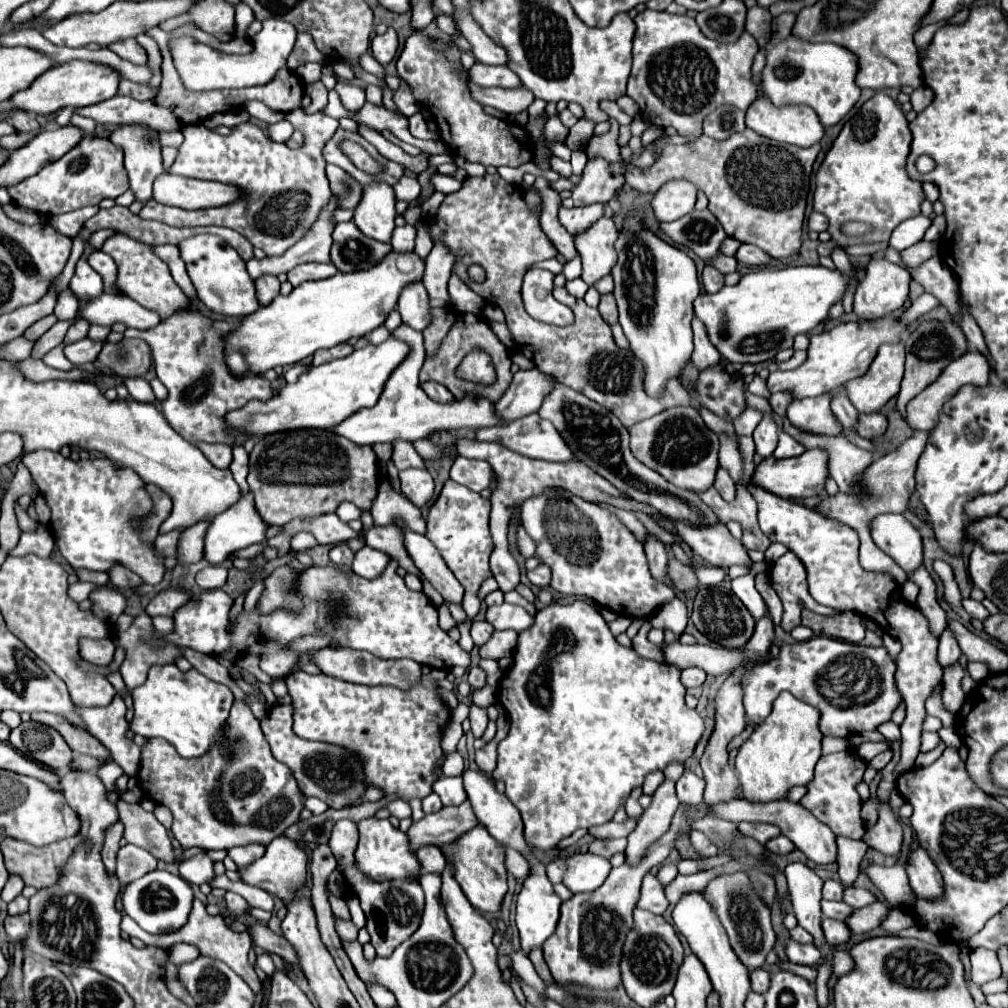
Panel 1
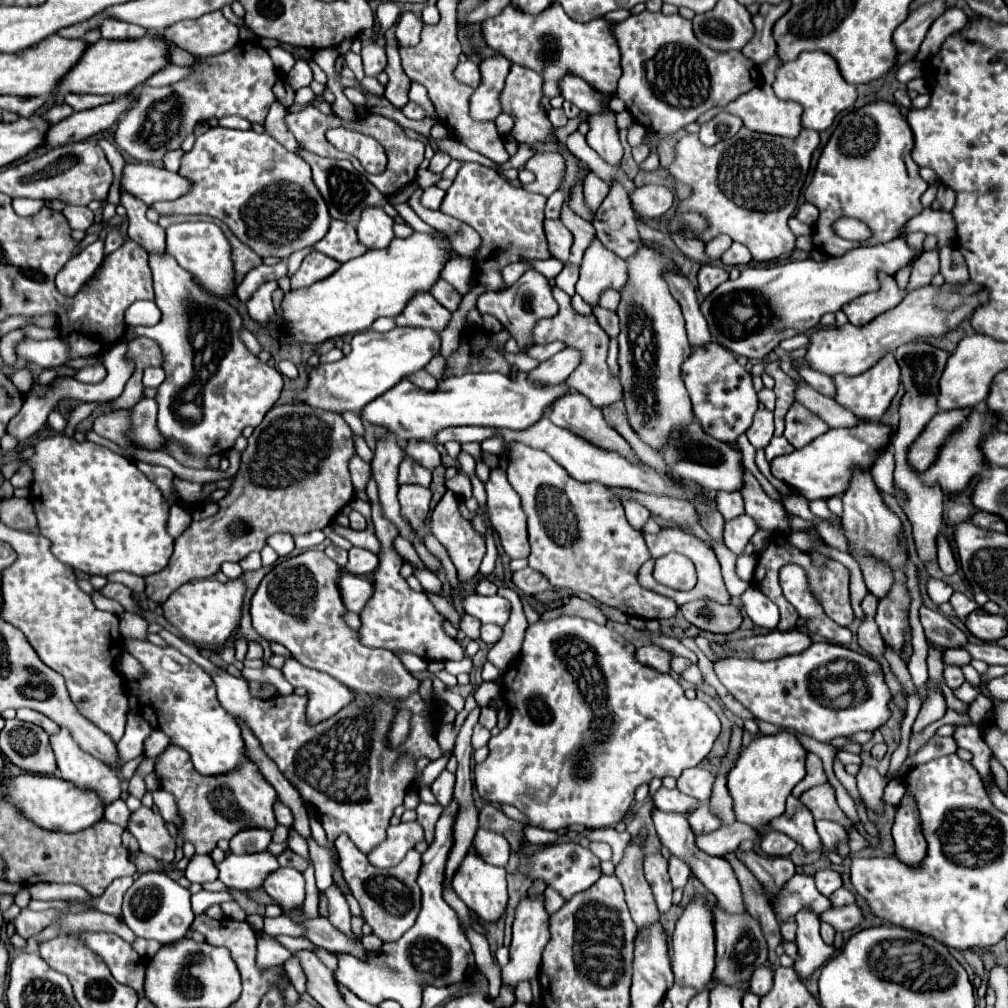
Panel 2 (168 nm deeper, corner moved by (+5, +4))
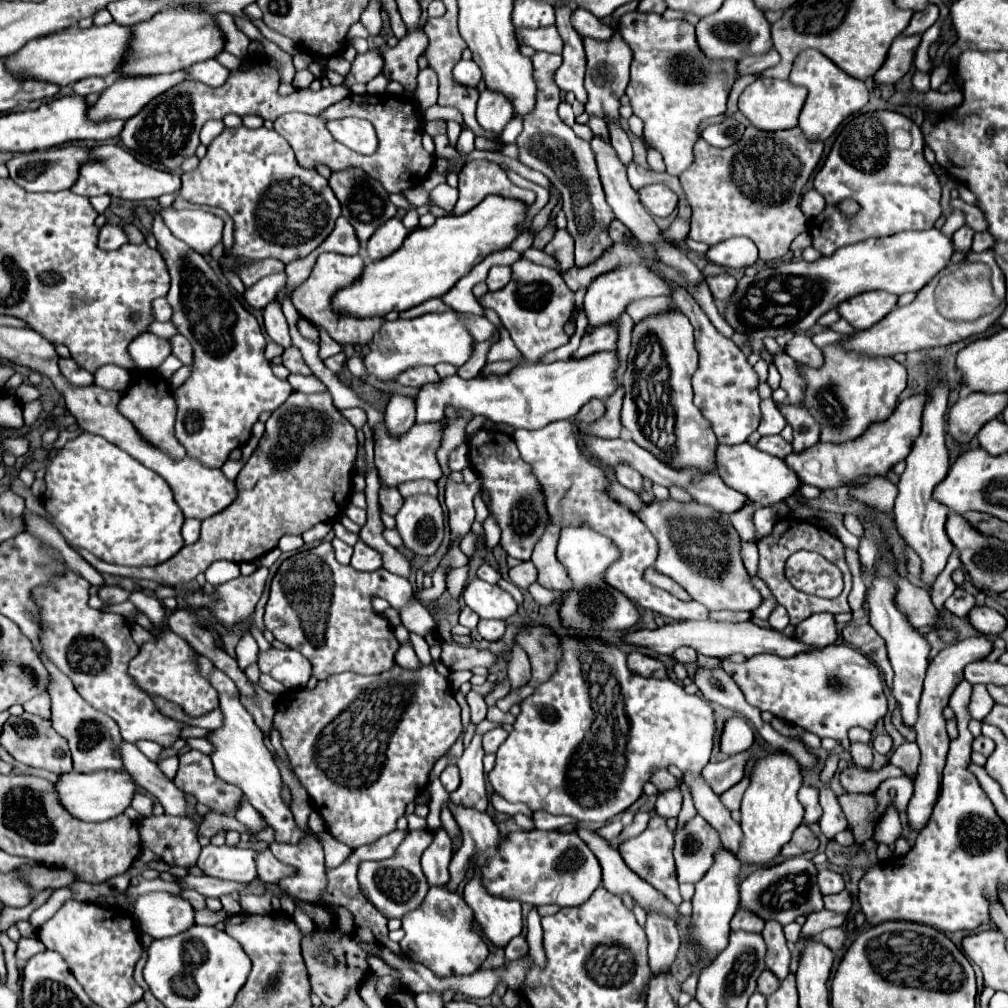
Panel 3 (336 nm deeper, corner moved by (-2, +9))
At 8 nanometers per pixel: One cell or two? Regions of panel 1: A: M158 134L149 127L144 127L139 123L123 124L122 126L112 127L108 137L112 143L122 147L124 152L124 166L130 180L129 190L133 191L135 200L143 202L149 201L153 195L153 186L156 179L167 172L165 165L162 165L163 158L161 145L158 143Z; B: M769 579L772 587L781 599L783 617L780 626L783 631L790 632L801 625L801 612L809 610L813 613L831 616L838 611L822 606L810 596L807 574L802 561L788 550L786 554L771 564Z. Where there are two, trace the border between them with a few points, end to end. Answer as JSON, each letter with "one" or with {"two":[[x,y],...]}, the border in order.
{"A":"one","B":"one"}

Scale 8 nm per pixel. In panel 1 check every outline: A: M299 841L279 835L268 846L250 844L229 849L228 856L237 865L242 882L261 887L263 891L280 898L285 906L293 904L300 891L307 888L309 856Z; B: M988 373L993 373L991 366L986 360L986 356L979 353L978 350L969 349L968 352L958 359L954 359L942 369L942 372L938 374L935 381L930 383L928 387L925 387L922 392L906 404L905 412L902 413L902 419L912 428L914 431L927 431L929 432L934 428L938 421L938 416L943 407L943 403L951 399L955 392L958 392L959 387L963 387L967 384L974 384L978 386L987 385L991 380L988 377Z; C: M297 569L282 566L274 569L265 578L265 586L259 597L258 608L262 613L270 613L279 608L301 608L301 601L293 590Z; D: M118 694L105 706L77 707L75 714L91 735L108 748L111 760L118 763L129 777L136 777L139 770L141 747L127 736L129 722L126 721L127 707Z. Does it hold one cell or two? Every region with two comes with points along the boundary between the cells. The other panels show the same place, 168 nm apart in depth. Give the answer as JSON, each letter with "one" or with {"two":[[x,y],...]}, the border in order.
{"A":{"two":[[265,846],[264,852],[259,857],[249,865],[238,870]]},"B":"one","C":"one","D":"one"}

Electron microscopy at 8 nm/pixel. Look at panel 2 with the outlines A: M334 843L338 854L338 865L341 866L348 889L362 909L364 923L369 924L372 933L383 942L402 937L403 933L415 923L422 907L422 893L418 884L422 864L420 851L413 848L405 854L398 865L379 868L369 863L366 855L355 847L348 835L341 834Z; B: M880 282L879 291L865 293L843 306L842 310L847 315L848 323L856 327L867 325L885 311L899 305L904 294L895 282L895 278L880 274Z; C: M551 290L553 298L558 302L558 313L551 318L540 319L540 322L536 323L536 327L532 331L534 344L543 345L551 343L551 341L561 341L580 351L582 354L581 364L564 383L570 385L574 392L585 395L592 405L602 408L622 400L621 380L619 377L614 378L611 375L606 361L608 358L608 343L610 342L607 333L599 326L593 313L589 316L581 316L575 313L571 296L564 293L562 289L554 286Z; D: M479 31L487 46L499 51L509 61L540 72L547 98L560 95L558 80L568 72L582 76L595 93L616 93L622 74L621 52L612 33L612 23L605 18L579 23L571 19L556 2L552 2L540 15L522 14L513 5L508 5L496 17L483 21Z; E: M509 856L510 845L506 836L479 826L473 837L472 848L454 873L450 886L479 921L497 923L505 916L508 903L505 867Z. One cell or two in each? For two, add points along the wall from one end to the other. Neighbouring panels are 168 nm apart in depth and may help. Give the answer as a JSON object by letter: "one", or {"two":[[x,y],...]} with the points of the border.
{"A":"one","B":"one","C":"one","D":"one","E":{"two":[[472,848],[486,862],[504,868]]}}

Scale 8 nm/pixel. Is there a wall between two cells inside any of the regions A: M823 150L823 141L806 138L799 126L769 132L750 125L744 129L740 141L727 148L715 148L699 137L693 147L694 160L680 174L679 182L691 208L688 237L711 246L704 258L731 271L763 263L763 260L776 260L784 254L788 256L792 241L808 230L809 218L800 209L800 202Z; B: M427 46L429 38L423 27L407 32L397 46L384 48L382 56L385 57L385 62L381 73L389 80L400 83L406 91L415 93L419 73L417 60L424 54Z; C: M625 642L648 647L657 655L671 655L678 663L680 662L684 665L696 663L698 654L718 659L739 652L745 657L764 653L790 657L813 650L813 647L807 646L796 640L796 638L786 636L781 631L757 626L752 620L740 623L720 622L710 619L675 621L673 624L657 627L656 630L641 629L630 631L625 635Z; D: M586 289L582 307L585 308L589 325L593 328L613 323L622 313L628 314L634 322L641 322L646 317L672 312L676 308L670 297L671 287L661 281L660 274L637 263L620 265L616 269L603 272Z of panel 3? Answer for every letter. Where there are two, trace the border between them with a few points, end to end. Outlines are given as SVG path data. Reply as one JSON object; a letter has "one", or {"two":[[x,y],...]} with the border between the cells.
{"A":{"two":[[711,246],[730,237],[744,236],[756,247],[760,261]]},"B":"one","C":{"two":[[698,653],[692,647],[683,645],[671,655]]},"D":{"two":[[669,297],[667,295],[660,295],[639,298],[634,300],[624,310],[625,312]]}}

